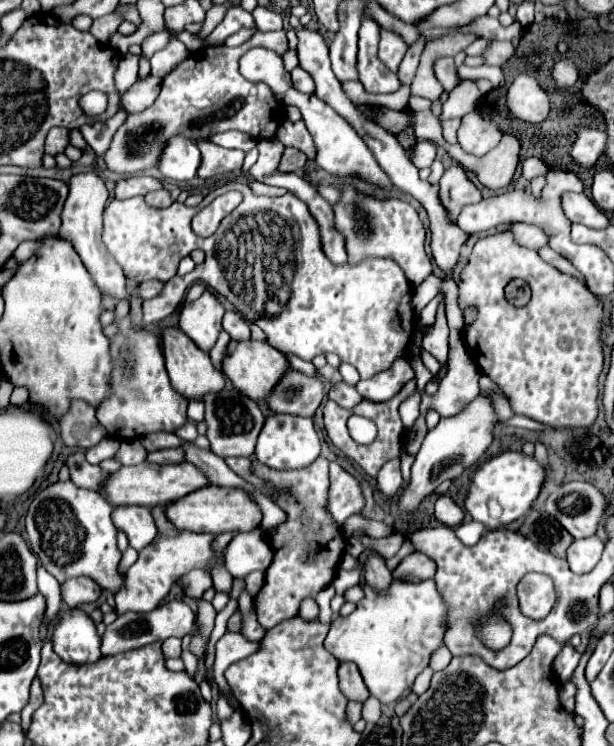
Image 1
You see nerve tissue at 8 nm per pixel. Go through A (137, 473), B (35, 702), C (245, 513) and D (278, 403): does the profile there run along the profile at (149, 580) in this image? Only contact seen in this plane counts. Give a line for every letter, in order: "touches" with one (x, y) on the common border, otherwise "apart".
A: touches (158, 505)
B: apart
C: touches (185, 529)
D: apart

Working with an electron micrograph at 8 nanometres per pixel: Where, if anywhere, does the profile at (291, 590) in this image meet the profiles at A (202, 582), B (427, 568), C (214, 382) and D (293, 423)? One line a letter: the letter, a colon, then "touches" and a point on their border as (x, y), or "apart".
A: apart
B: apart
C: apart
D: touches (285, 469)

